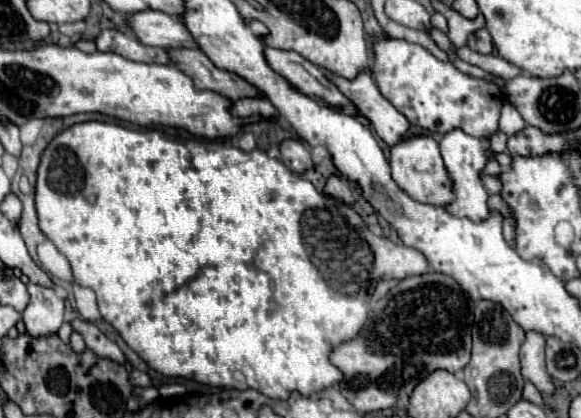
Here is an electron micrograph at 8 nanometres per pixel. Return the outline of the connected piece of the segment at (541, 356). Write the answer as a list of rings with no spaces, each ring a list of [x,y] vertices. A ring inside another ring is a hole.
[[[527,333],[519,353],[521,375],[531,381],[541,395],[555,395],[555,383],[545,367],[545,337],[541,333]]]

